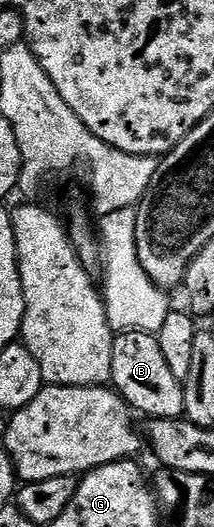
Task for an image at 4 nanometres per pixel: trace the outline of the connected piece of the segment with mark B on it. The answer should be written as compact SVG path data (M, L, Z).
M118 333L113 339L111 351L112 388L125 400L130 410L146 413L146 418L185 417L185 387L175 379L167 359L163 359L156 336L152 333Z

